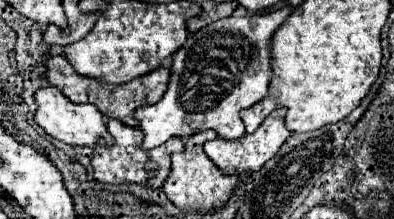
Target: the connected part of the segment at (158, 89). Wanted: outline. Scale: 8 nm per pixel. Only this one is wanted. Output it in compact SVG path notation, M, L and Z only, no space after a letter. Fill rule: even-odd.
M53 56L45 62L45 66L47 66L45 74L47 74L49 84L57 86L71 102L91 102L101 110L101 114L115 118L115 120L121 120L127 126L137 126L139 120L135 120L135 116L133 116L135 108L143 106L145 102L149 102L149 104L157 102L165 94L167 84L169 84L169 68L163 68L163 66L159 66L159 70L155 68L153 72L149 72L141 78L133 78L125 84L107 84L107 82L99 82L99 80L89 78L89 76L79 76L75 72L75 68L69 66L65 56Z

